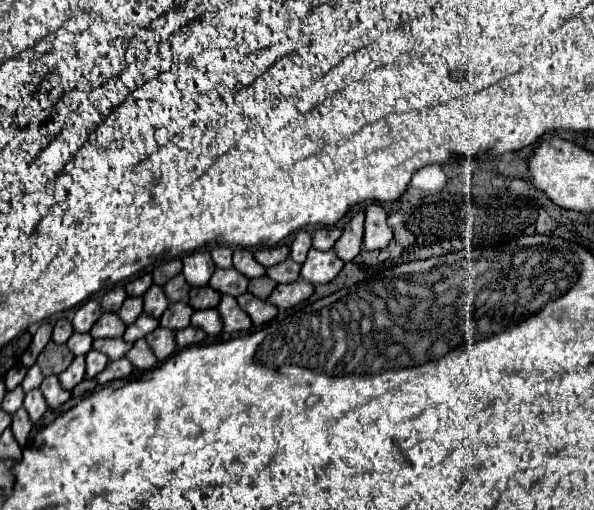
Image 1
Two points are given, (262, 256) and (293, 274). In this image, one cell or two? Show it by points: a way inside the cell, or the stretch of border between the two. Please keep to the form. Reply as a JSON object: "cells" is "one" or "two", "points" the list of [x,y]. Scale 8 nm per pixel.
{"cells":"two","points":[[266,269],[270,268],[271,266],[275,266],[275,264],[280,264],[281,262],[283,262],[283,260],[286,260],[288,257],[290,257]]}

